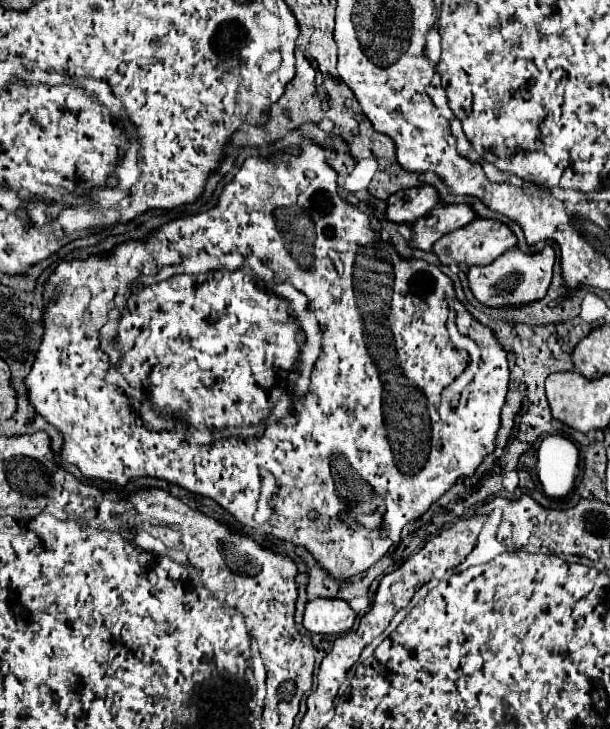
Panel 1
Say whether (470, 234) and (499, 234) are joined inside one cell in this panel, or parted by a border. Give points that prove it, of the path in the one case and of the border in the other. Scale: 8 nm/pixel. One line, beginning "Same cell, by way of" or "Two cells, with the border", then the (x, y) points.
Same cell, by way of (484, 234)

